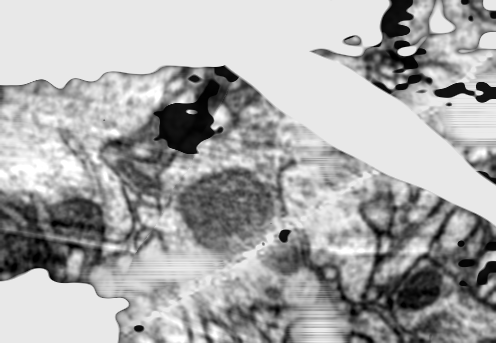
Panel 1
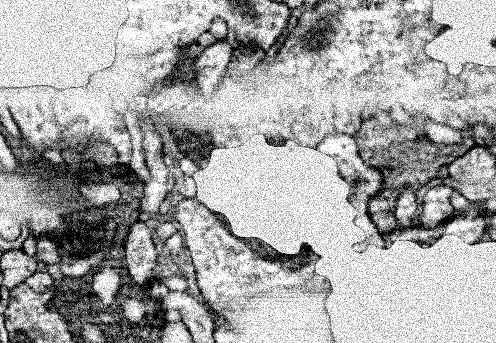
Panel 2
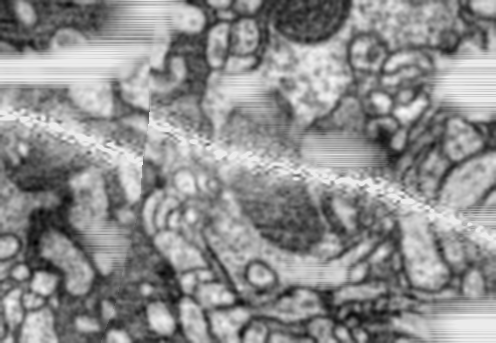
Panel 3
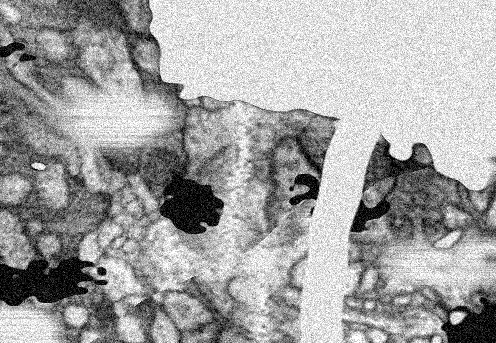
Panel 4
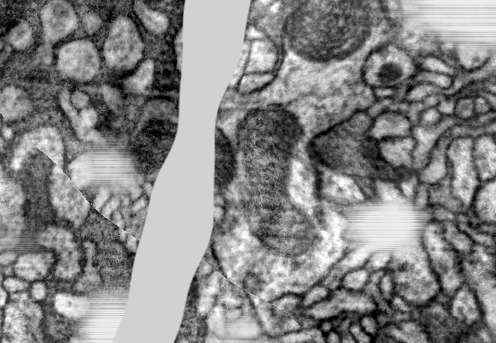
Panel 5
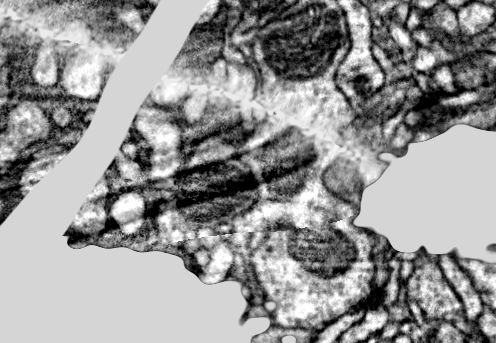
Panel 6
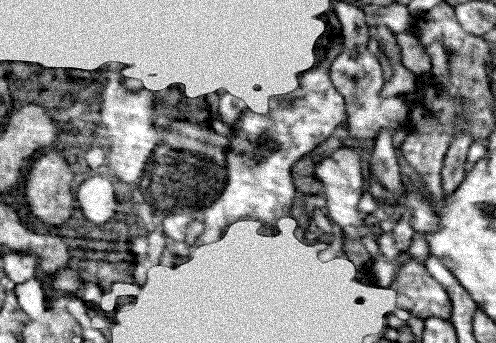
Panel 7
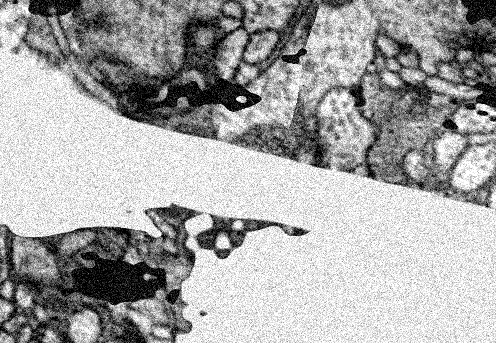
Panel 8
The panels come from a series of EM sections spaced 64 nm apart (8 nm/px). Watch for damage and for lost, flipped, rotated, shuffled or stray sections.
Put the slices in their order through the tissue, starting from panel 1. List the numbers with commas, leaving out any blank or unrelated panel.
1, 2, 8, 4, 3, 5, 6, 7

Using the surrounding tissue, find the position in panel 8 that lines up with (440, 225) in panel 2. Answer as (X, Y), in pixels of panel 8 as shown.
(445, 169)

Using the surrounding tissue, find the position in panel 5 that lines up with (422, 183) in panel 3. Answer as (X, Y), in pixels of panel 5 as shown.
(452, 200)

